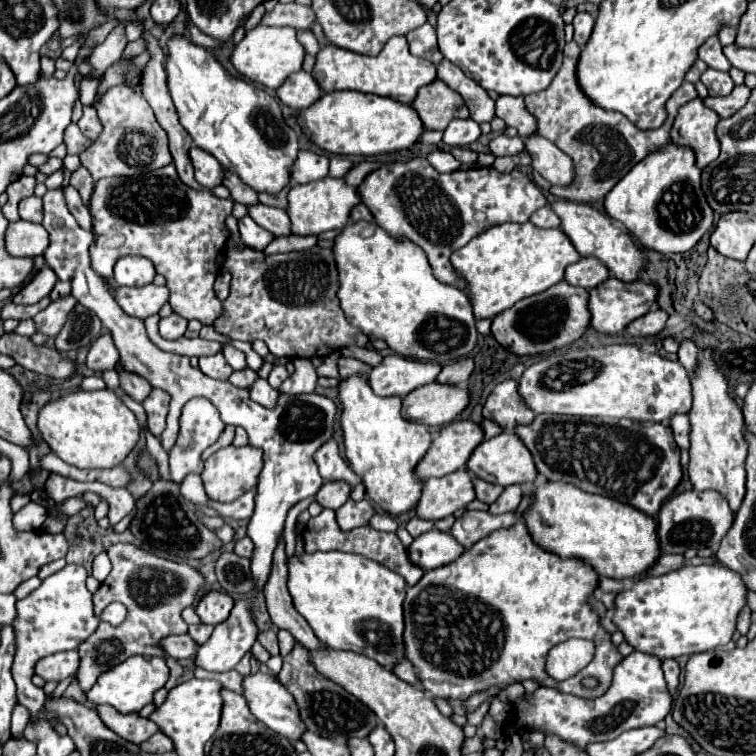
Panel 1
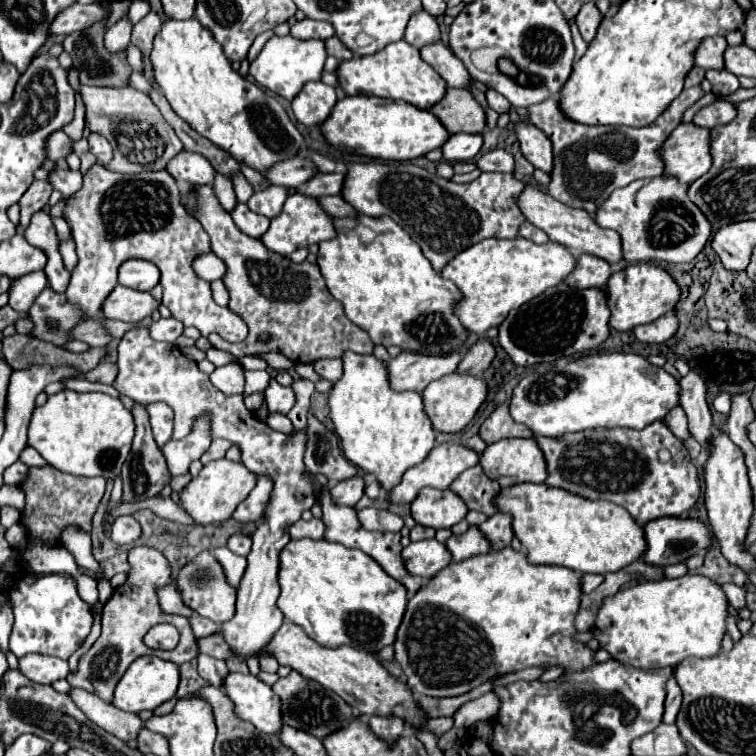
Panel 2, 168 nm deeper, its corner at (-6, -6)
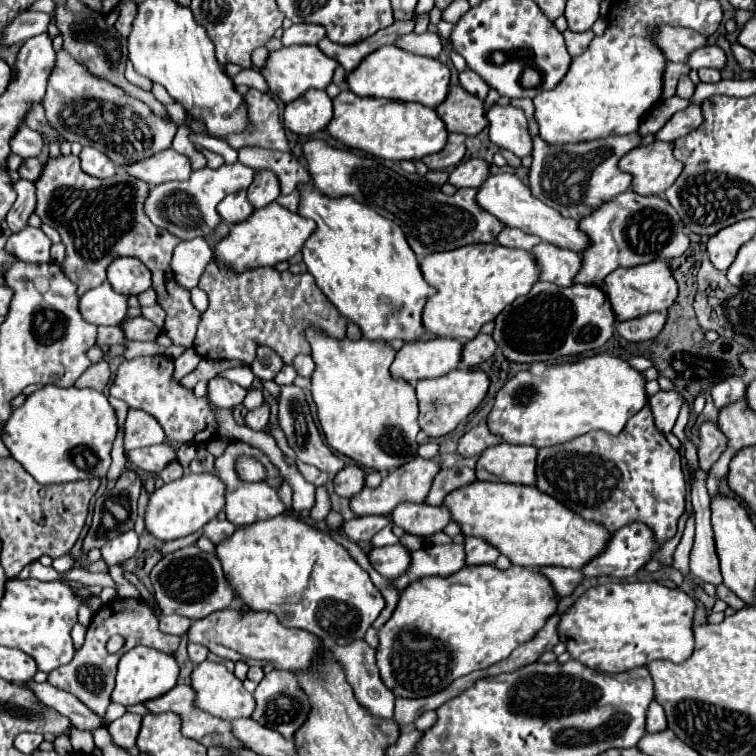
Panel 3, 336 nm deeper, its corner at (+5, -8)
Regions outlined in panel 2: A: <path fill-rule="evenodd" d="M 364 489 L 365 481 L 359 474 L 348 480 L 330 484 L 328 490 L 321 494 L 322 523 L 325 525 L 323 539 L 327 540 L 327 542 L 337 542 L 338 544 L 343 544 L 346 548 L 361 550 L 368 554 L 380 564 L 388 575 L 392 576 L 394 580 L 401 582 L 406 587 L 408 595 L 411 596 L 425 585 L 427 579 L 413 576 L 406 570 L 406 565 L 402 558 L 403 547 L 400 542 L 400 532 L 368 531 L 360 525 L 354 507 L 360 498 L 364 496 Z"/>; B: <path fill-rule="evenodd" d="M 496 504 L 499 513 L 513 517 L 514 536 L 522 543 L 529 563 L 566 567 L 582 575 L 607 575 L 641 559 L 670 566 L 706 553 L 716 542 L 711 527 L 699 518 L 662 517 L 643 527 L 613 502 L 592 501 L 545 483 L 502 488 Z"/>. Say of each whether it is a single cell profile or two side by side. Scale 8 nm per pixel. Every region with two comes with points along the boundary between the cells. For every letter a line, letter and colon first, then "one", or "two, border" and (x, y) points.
A: two, border (328, 490), (331, 499), (338, 505), (353, 507)
B: two, border (644, 527), (643, 533), (647, 548), (642, 554), (643, 559)

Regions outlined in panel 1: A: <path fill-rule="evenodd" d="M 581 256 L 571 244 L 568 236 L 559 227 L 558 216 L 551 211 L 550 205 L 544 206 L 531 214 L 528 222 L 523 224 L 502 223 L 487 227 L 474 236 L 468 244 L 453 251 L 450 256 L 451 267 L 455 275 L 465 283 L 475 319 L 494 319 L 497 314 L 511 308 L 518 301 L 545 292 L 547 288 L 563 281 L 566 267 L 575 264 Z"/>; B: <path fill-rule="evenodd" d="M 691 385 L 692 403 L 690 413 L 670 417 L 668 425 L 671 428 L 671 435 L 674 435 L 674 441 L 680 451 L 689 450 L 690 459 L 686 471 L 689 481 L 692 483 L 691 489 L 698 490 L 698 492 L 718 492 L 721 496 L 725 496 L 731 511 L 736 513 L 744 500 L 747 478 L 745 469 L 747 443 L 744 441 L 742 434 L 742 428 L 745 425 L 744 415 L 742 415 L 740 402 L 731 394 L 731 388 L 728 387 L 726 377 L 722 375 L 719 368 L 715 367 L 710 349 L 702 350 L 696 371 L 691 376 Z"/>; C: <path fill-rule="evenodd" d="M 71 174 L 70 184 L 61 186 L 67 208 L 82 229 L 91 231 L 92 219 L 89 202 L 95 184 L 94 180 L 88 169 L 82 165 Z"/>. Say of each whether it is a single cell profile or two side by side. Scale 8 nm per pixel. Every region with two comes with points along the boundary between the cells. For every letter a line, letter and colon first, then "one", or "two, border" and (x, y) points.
A: two, border (528, 221), (537, 227), (558, 227)
B: two, border (689, 414), (689, 432), (689, 449)
C: two, border (70, 183), (79, 195), (88, 207)

